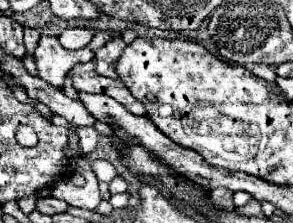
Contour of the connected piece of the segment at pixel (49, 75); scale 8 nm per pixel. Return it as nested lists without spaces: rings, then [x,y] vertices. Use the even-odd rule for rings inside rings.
[[[100,30],[92,42],[82,48],[82,50],[66,50],[60,46],[58,38],[50,38],[50,36],[42,36],[38,42],[38,48],[34,52],[34,60],[36,60],[36,74],[48,82],[50,86],[62,90],[64,88],[64,78],[68,74],[68,70],[78,64],[78,62],[88,62],[92,60],[92,54],[102,48],[102,44],[106,44],[106,40],[110,38],[110,34],[106,34],[106,30]]]

